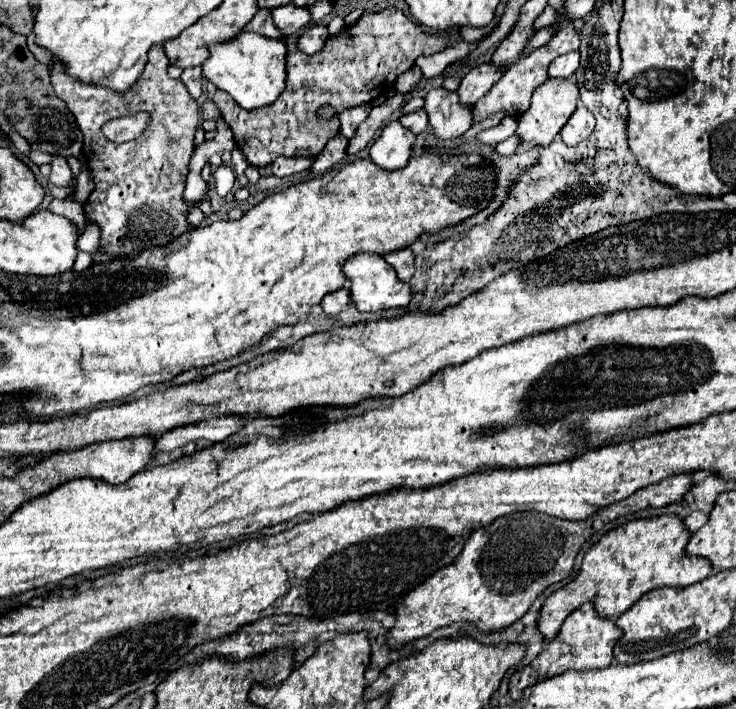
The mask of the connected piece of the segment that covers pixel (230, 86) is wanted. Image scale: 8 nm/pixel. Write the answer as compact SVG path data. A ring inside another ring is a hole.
M243 32L239 38L225 42L225 44L211 44L209 46L209 60L203 64L203 76L213 82L219 90L231 94L231 98L245 110L269 106L277 100L277 96L285 90L285 56L287 56L287 46L283 40L273 40L255 32Z

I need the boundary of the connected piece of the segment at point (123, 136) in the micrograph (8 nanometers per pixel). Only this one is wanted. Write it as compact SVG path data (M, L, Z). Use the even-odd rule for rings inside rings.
M145 112L110 120L102 127L105 137L117 144L129 142L135 136L141 136L149 124L149 116Z

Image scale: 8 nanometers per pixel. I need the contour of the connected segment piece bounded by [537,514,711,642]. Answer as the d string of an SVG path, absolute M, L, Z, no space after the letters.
M675 514L631 520L623 526L613 528L587 550L579 574L563 588L547 596L541 606L537 630L545 642L549 642L553 636L557 636L561 622L585 602L591 602L595 606L597 616L615 620L649 590L663 586L691 586L705 580L711 574L711 564L705 558L689 558L685 554L687 542L689 532L683 520L679 520Z

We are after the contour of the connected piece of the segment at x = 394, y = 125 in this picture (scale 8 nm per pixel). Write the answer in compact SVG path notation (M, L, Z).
M389 122L381 136L371 146L371 160L383 170L403 168L411 156L411 146L415 142L415 134L401 126L401 122Z

